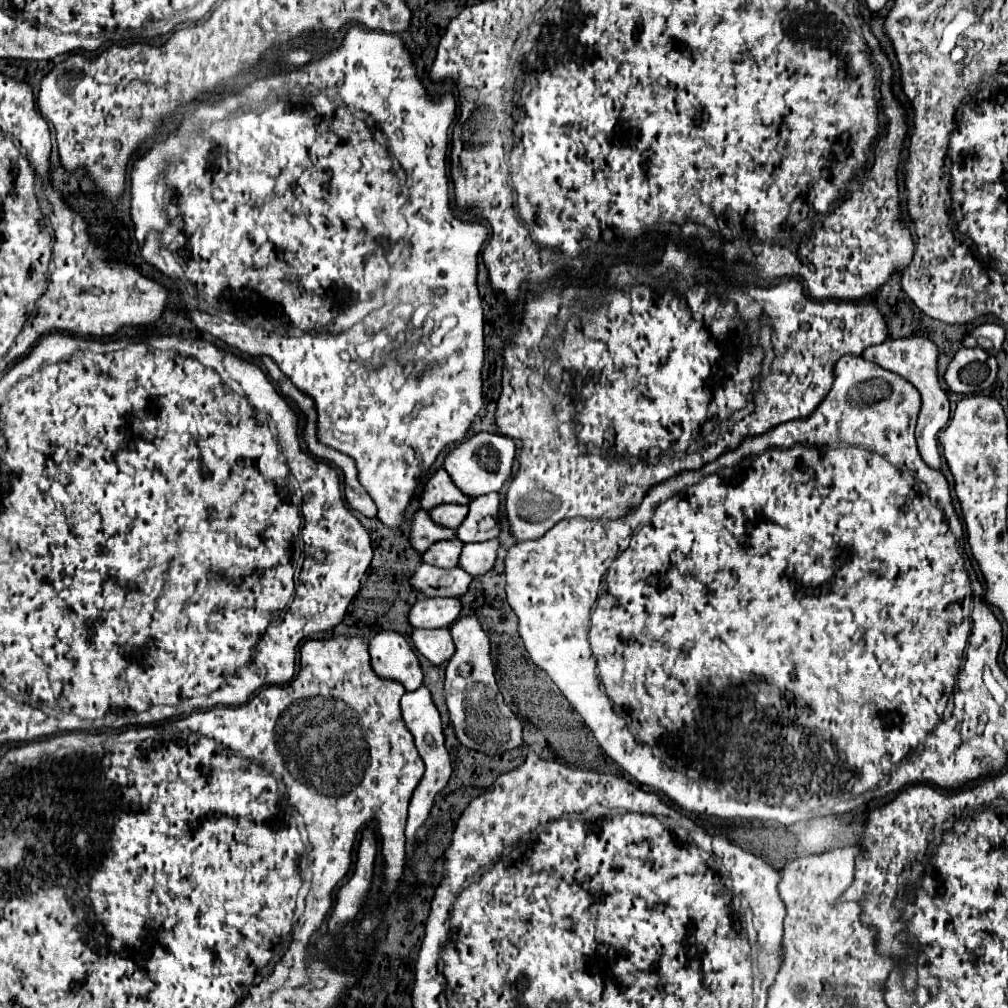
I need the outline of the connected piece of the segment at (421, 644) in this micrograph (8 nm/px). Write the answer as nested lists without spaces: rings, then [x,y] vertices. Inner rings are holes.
[[[448,628],[438,630],[412,630],[412,642],[422,656],[432,664],[448,662],[454,654],[454,642]]]

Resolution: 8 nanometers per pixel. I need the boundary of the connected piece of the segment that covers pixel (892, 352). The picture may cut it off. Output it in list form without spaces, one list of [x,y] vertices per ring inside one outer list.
[[[908,336],[900,340],[888,340],[878,346],[870,346],[862,354],[864,360],[876,362],[878,366],[906,378],[922,396],[922,410],[918,414],[918,426],[916,426],[916,442],[920,456],[924,462],[932,468],[940,468],[940,450],[938,450],[938,432],[946,426],[946,418],[950,418],[950,402],[946,392],[940,386],[938,378],[938,346],[922,336]]]

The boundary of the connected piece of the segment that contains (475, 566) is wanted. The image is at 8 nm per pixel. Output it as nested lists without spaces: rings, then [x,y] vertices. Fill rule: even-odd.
[[[488,540],[488,542],[474,542],[474,544],[464,544],[458,566],[466,570],[470,576],[482,576],[488,570],[492,570],[496,562],[496,550],[498,550],[498,540]]]

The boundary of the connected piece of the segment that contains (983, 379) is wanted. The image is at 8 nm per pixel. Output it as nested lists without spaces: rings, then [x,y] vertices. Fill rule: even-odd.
[[[962,348],[952,358],[944,380],[956,394],[978,394],[996,382],[998,364],[992,354],[980,348]]]

